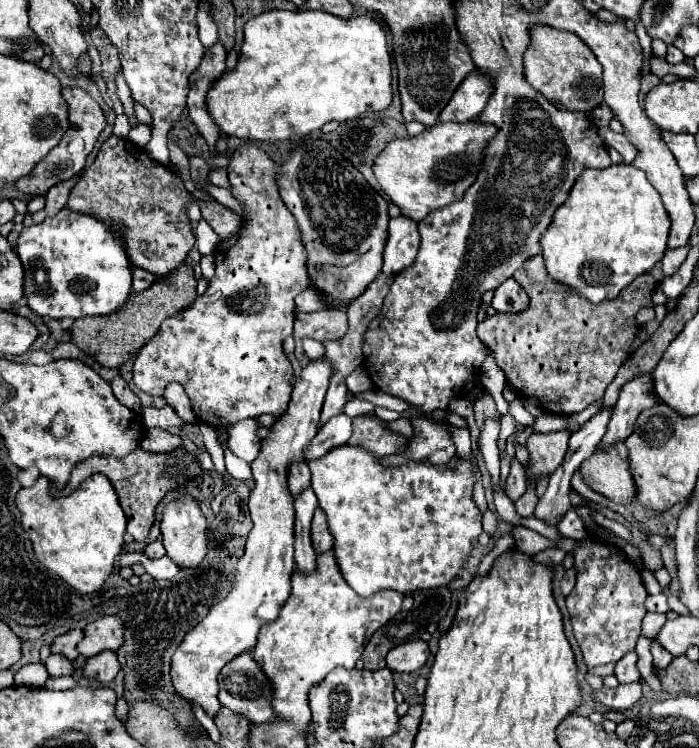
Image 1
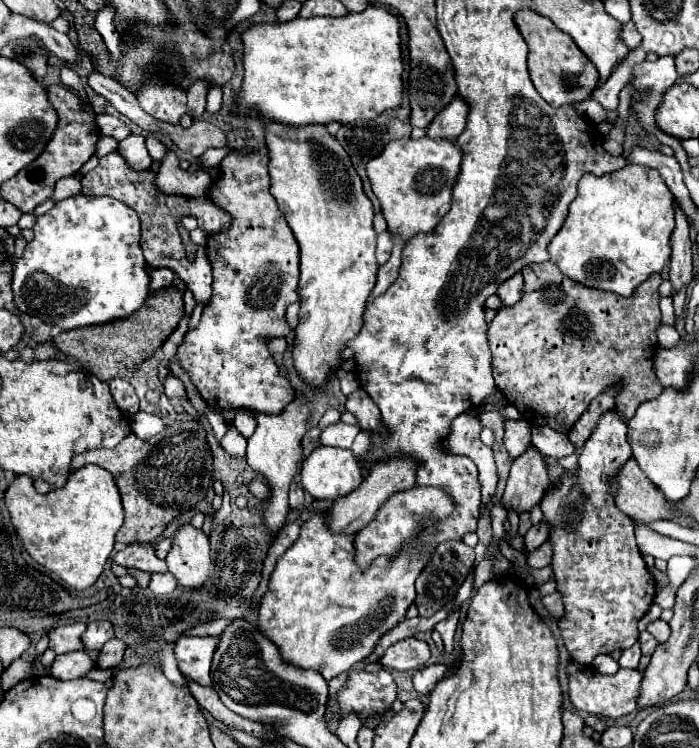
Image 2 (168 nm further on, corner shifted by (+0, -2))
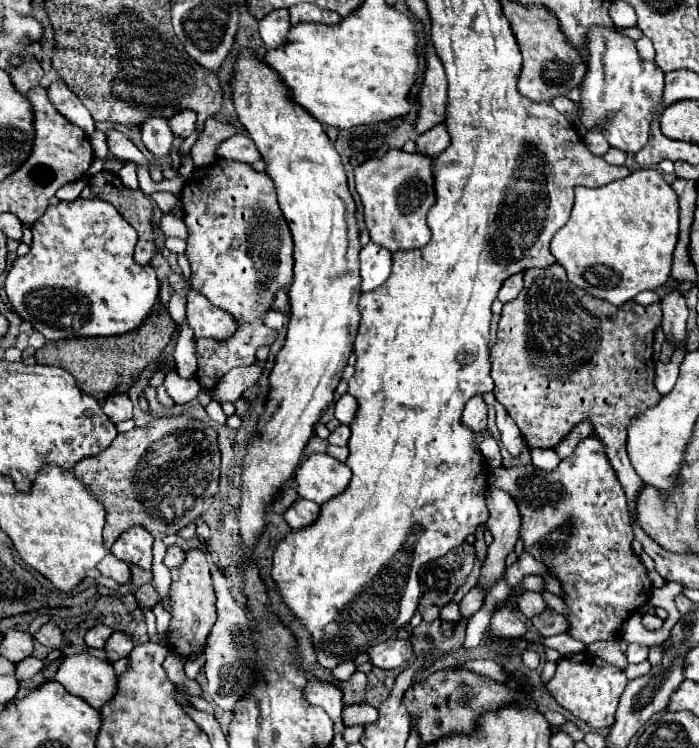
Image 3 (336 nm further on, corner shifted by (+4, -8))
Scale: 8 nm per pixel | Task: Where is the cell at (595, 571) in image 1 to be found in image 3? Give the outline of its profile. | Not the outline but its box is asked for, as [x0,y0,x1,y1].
[488,436,652,644]

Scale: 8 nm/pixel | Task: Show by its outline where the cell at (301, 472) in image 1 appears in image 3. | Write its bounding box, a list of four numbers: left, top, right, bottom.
[284,498,320,530]

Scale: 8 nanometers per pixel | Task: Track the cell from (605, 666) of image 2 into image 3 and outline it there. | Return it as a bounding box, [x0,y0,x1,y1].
[586,636,628,670]

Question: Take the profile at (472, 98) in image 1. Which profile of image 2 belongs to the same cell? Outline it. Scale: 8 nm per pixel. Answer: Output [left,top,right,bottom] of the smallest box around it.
[426,96,470,140]

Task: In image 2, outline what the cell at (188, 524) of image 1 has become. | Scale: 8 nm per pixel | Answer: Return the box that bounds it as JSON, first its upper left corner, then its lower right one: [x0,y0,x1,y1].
[166,524,212,586]

